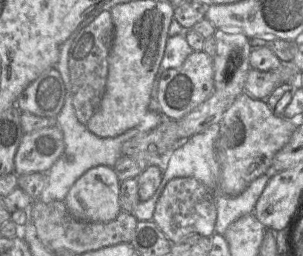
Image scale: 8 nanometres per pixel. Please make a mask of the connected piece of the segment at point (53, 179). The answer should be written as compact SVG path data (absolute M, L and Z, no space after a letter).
M68 37L63 43L58 61L55 67L58 69L66 89L64 105L57 115L57 126L62 130L64 137L64 153L56 160L50 170L46 173L46 186L40 194L38 200L44 203L60 200L64 201L73 184L90 168L98 165L113 167L117 160L123 155L122 145L129 139L147 133L161 124L164 117L160 112L148 110L142 121L134 128L116 137L102 138L93 134L86 125L79 122L73 107L72 83L68 69L68 54L70 47L76 37Z

